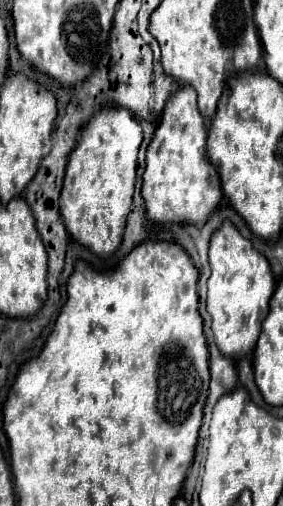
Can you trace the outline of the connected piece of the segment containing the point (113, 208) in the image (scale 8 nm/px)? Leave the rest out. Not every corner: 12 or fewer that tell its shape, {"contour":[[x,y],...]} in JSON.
{"contour":[[98,111],[68,157],[60,217],[100,257],[132,211],[140,123]]}

